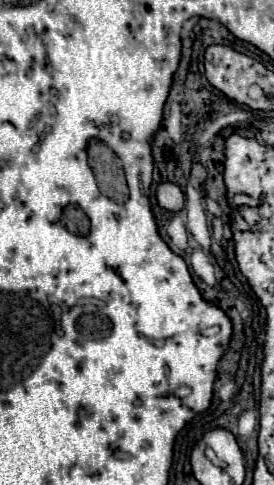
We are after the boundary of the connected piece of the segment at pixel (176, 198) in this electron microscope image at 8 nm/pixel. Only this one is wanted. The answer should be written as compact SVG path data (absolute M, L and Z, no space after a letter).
M161 184L157 188L157 202L159 206L163 206L165 210L171 210L171 212L179 212L183 208L183 202L185 202L185 196L183 192L179 190L177 184Z

